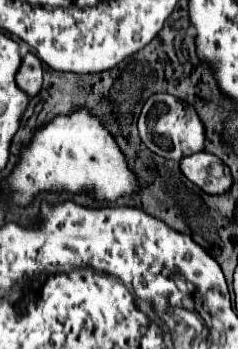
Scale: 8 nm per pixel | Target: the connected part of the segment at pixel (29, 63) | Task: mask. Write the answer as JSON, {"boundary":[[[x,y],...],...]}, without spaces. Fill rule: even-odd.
{"boundary":[[[27,54],[21,62],[21,70],[17,72],[17,86],[29,96],[37,96],[43,88],[43,70],[41,60],[35,54]]]}

